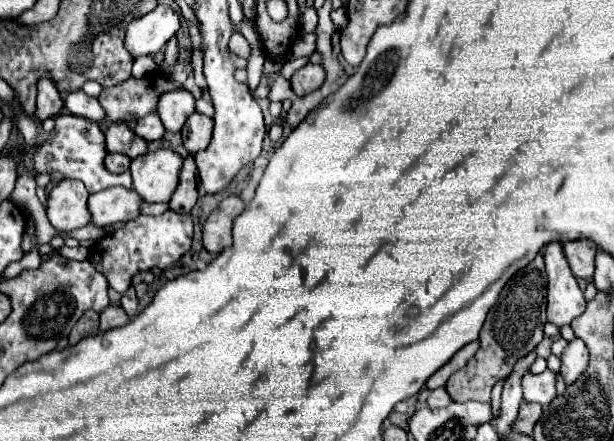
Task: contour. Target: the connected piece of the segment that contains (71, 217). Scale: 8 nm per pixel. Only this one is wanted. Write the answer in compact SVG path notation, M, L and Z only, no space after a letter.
M61 180L53 186L47 200L47 218L59 232L73 232L89 224L89 192L79 180Z

